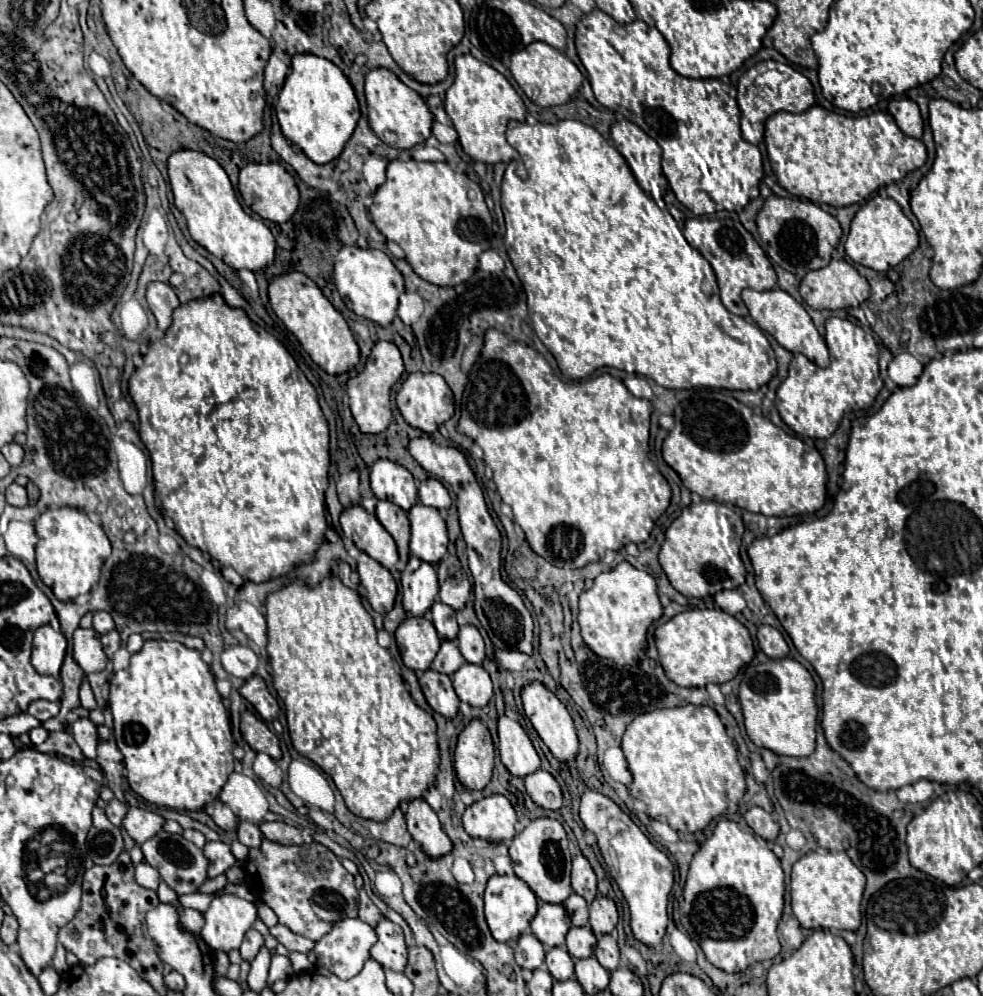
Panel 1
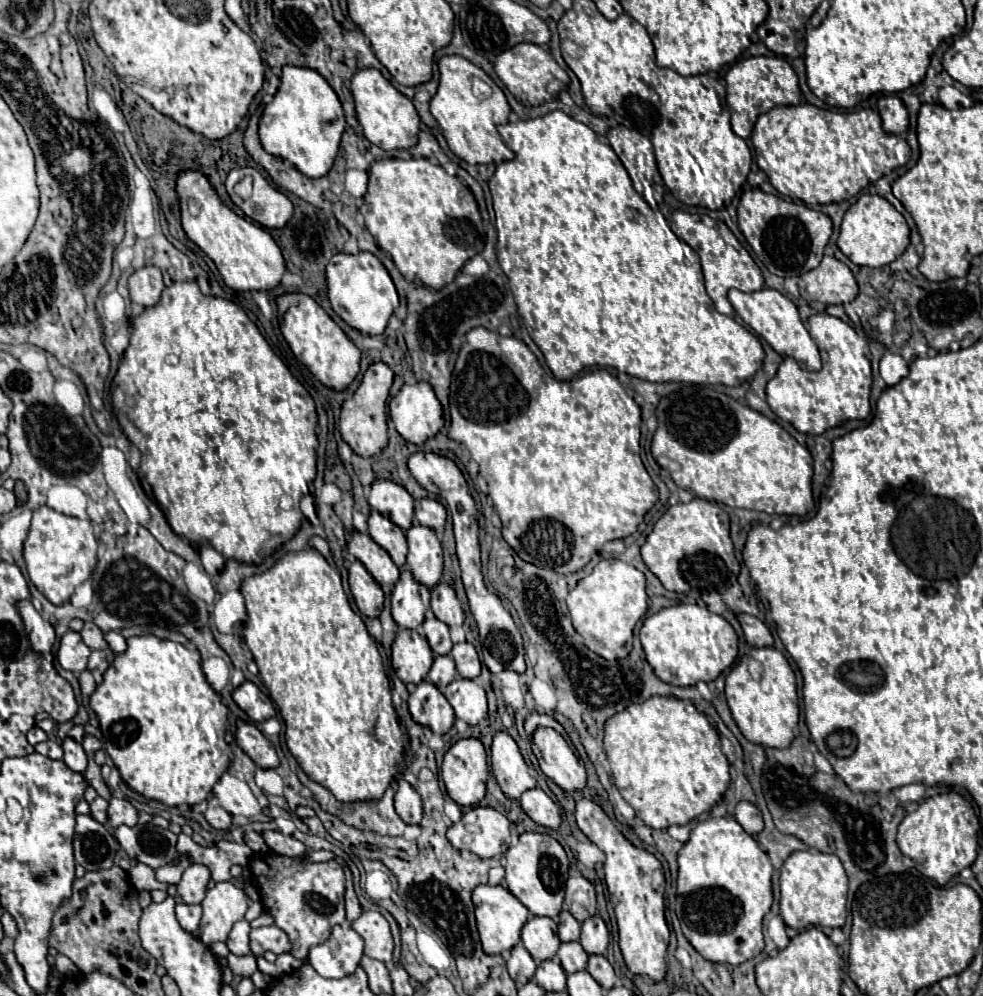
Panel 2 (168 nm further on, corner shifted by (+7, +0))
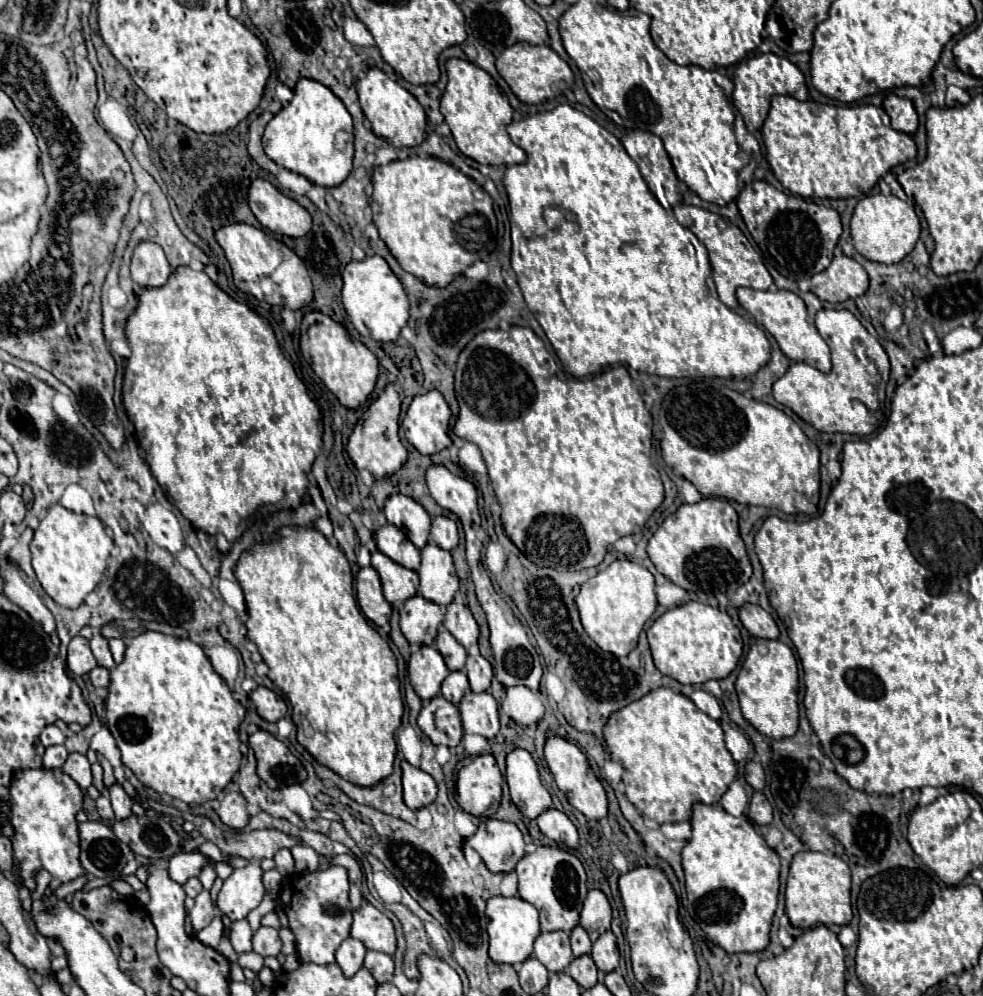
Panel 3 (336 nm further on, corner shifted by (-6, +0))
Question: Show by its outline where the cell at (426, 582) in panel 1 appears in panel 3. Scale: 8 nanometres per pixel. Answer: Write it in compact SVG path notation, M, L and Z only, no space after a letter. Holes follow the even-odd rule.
M415 595L403 603L399 615L401 631L409 643L433 645L437 637L437 627L443 623L443 611L437 603Z

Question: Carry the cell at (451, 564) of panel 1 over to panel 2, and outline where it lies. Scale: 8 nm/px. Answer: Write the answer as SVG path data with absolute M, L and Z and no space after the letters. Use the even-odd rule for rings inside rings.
M438 583L432 591L432 613L436 619L446 623L448 627L456 627L464 623L464 613L454 589L446 583Z

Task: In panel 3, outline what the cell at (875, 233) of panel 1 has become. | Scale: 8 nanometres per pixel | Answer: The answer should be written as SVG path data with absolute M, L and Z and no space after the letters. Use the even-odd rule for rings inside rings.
M883 193L865 195L863 199L859 199L853 211L853 219L851 219L853 247L857 249L859 255L863 255L869 261L877 261L885 265L899 263L913 251L919 233L921 233L921 225L913 207L895 195L883 195Z

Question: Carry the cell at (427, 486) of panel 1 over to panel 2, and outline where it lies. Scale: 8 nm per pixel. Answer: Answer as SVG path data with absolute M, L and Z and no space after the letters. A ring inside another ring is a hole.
M420 499L416 505L416 523L434 529L440 535L446 525L446 509L434 499Z

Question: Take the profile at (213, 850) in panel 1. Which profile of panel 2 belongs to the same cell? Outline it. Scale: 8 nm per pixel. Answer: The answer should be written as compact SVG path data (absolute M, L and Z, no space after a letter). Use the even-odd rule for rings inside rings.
M194 863L184 871L182 881L176 885L176 889L186 905L202 903L202 899L206 895L208 881L210 881L210 871L204 865Z

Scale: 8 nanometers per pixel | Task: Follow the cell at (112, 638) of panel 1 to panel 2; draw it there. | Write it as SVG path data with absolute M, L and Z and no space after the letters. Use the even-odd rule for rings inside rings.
M110 649L92 651L92 655L88 659L88 671L92 671L92 673L104 673L110 667L112 661L114 661L114 651L110 651Z

